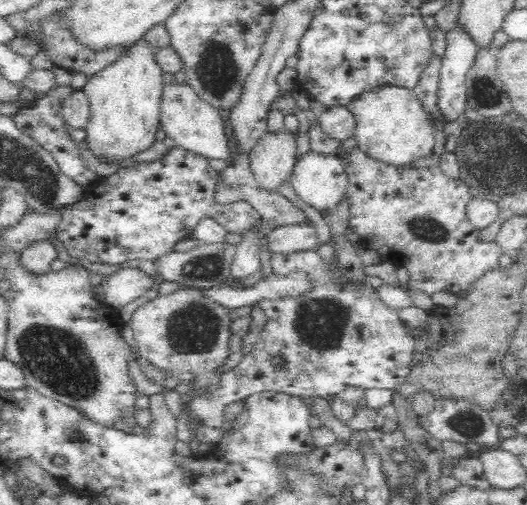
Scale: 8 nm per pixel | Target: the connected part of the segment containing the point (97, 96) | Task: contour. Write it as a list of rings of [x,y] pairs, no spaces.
[[[134,42],[131,51],[123,59],[104,68],[99,75],[91,77],[82,90],[88,96],[90,115],[84,129],[84,144],[96,160],[109,166],[120,168],[136,163],[135,157],[146,152],[156,141],[156,131],[160,130],[160,87],[163,71],[152,59],[153,47],[146,42]]]

